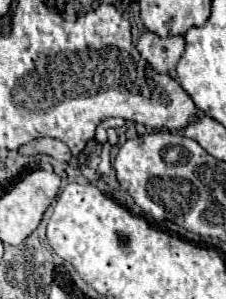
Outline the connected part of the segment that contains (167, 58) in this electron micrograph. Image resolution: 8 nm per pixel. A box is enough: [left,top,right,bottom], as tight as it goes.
[138,31,184,73]

